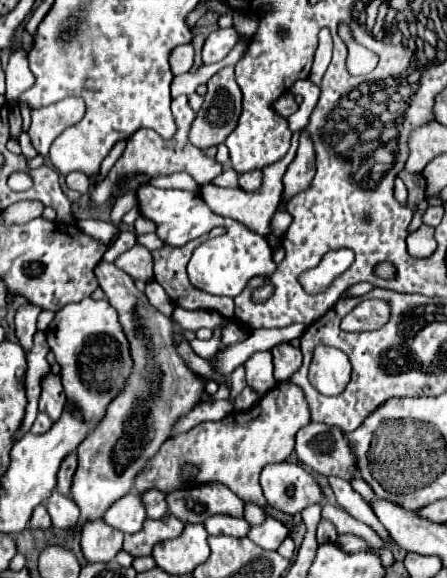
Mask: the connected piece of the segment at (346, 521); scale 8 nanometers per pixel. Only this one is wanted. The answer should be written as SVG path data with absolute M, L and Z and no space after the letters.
M323 506L323 512L321 512L321 516L323 518L327 518L327 520L331 520L333 524L335 524L335 528L337 528L337 532L339 534L345 534L345 532L349 532L349 534L355 534L355 536L361 536L361 538L365 538L367 540L367 544L369 546L373 546L373 548L383 548L383 540L367 526L367 524L363 524L363 522L359 522L359 520L355 520L355 518L351 518L343 508L337 508L337 506Z

